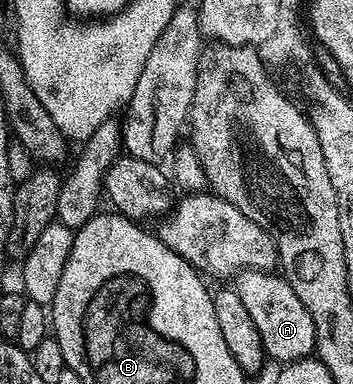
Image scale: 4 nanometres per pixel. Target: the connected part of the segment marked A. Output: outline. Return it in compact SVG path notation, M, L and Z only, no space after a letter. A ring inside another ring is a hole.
M244 270L233 275L232 288L236 296L240 296L244 308L248 308L256 324L256 332L260 332L267 359L285 364L299 362L301 358L311 357L315 353L316 328L312 324L312 316L308 308L300 304L300 296L292 292L292 284L288 284L281 273Z

